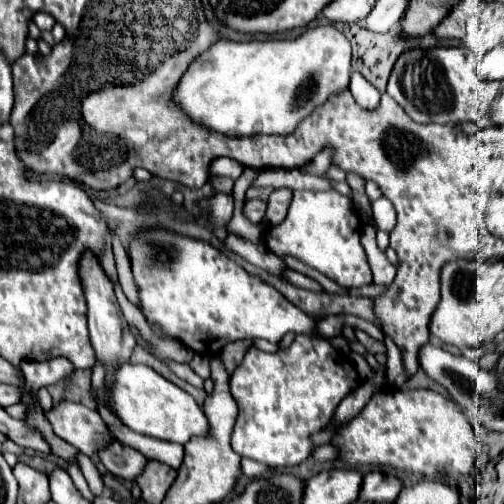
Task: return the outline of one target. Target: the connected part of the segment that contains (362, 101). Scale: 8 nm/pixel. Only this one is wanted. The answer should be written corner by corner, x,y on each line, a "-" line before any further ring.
353,72
351,76
351,84
349,84
349,90
355,98
355,102
365,108
365,110
371,110
371,108
377,108
379,106
379,90
373,88
373,84
369,84
367,80
363,80
361,74

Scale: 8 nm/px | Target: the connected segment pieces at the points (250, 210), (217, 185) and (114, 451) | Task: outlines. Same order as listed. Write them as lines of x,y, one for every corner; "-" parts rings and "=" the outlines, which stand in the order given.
259,198
255,200
247,200
245,202
245,216
253,222
253,224
261,224
263,216
265,216
265,210
267,210
267,204
=
211,176
209,182
211,182
211,186
215,188
215,192
233,192
233,180
231,180
231,178
=
115,442
99,450
99,460
113,476
119,476
123,480
133,480
135,476
139,476
139,472
143,472
143,464
147,464
147,458
141,456
141,452

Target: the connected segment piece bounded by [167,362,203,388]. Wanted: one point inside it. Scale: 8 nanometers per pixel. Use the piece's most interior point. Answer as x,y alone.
183,371

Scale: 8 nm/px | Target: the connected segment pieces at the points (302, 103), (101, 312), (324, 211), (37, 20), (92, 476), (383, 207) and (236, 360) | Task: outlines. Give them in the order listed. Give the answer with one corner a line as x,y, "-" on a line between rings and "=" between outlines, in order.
315,26
293,40
267,42
229,42
213,44
201,58
197,58
175,90
177,104
199,124
223,132
227,136
253,134
291,134
295,124
309,116
329,94
347,88
351,76
351,44
343,32
329,26
=
83,252
81,260
79,260
79,278
81,278
81,286
85,292
85,300
87,300
87,308
89,308
89,334
91,334
91,344
97,352
97,358
105,362
105,368
109,372
107,382
111,382
111,374
113,368
117,368
117,364
127,362
133,348
137,346
137,340
127,324
127,320
121,314
119,302
115,298
113,292
113,284
107,278
103,266
99,264
99,260
95,258
93,252
=
293,190
293,202
287,218
267,232
267,248
277,256
291,254
299,258
343,288
361,288
371,284
371,268
359,242
361,218
351,206
351,198
347,198
349,196
335,190
=
44,12
35,13
33,16
33,21
41,31
50,31
56,23
55,19
52,16
45,14
=
79,454
79,466
81,466
81,472
83,472
93,496
95,498
103,496
105,494
105,484
103,484
103,478
101,478
97,466
91,462
91,458
85,456
85,454
=
381,196
379,200
373,202
373,218
375,218
375,226
379,230
385,230
385,232
393,230
393,226
395,226
395,208
385,196
=
241,340
241,342
235,342
235,344
227,344
227,346
221,350
221,358
223,358
229,374
241,364
241,360
243,360
245,352
249,350
249,346
251,346
251,340
249,340
249,342
243,342
243,340

